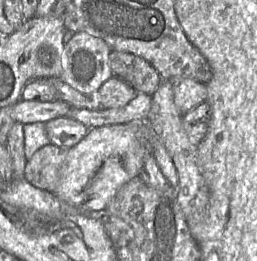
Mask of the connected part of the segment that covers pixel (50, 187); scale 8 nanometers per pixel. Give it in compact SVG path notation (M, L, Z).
M47 144L28 159L24 179L31 185L51 193L56 190L69 149Z

